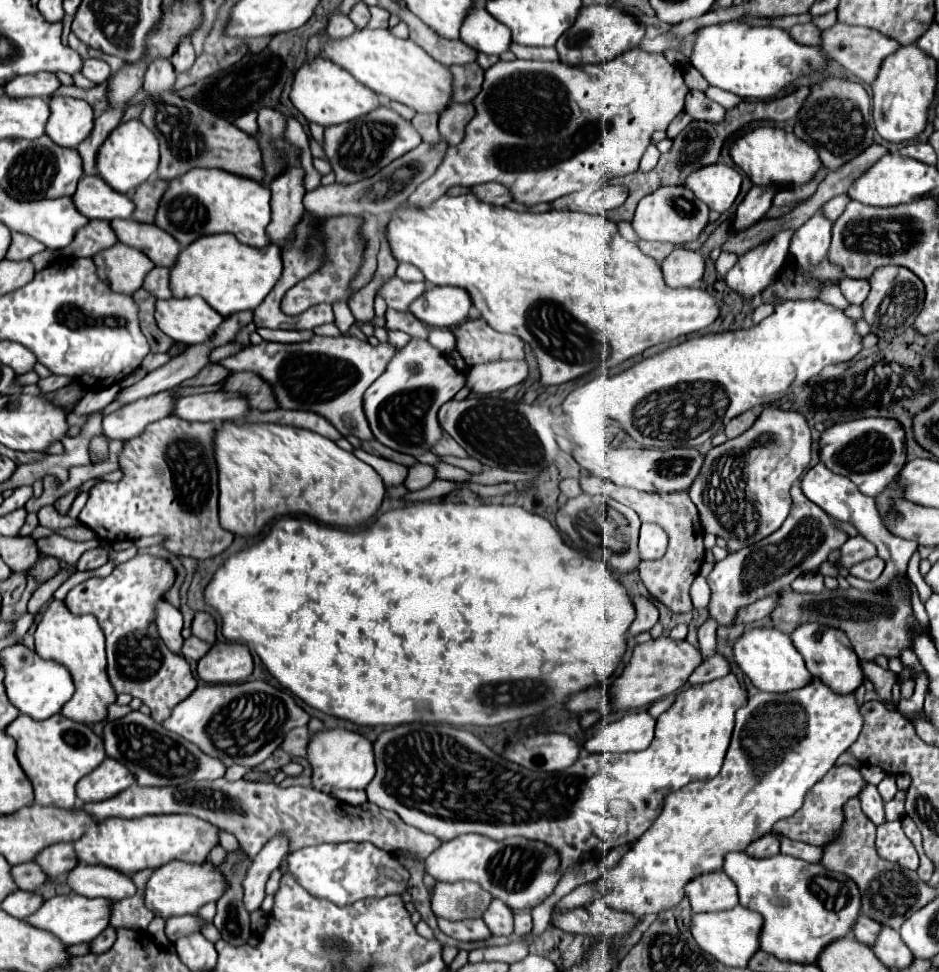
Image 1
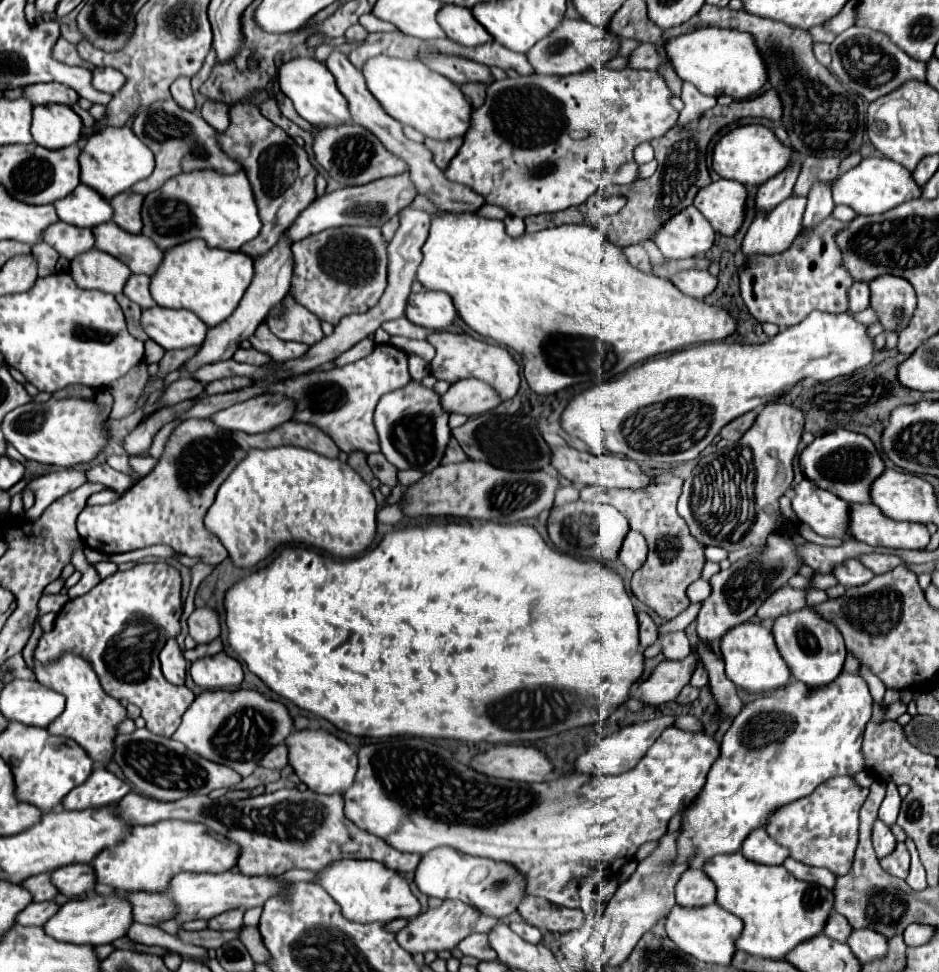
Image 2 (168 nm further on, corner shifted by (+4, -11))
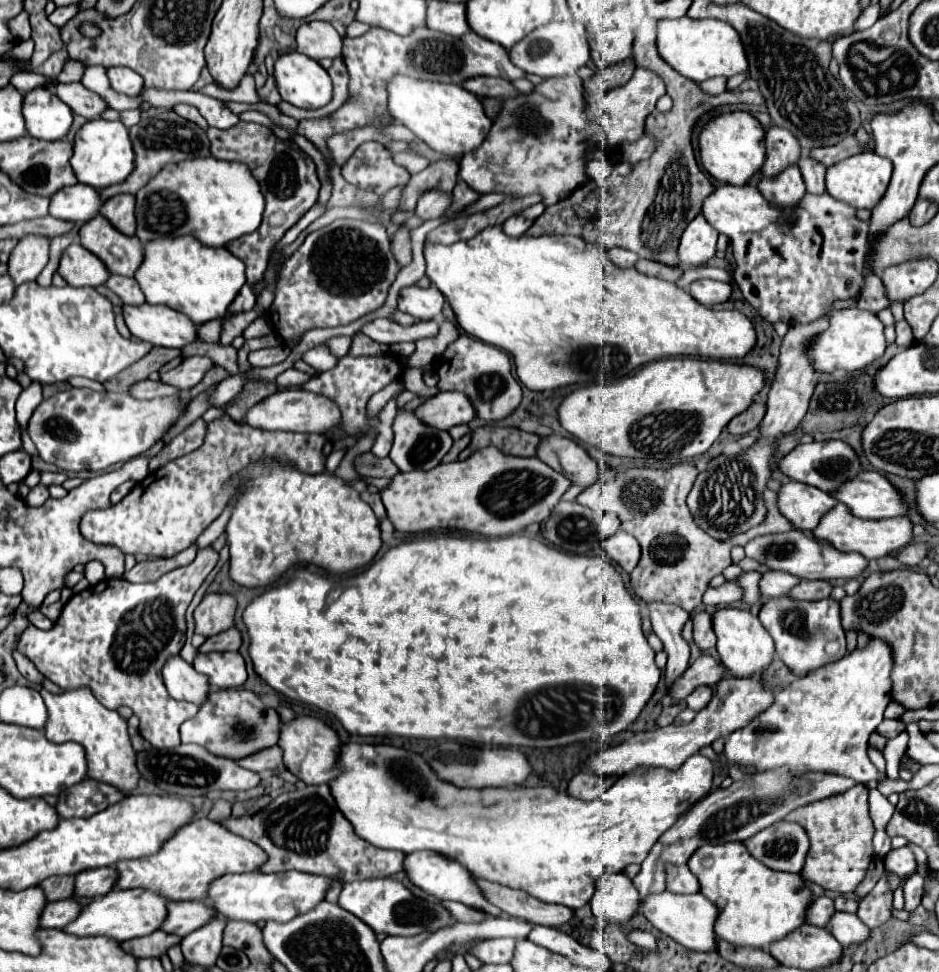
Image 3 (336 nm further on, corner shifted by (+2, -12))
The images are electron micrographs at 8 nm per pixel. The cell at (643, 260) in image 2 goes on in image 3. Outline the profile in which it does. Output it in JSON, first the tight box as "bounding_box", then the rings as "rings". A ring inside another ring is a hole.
{"bounding_box":[608,247,638,267],"rings":[[[614,247],[614,249],[608,249],[608,259],[618,265],[618,267],[634,267],[638,257],[636,253],[628,251],[628,249],[620,249],[620,247]]]}

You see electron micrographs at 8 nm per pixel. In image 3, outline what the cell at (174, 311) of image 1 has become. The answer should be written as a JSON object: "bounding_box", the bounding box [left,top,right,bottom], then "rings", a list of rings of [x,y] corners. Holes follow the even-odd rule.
{"bounding_box":[124,305,198,347],"rings":[[[124,305],[124,321],[130,333],[160,347],[184,347],[198,339],[196,325],[180,311],[164,305]]]}

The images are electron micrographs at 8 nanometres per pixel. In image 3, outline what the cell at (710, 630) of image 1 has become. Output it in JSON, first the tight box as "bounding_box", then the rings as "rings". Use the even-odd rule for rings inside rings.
{"bounding_box":[686,685,712,711],"rings":[[[700,685],[686,697],[686,703],[690,709],[700,711],[700,709],[704,709],[704,705],[708,705],[710,699],[712,699],[712,689],[708,685]]]}

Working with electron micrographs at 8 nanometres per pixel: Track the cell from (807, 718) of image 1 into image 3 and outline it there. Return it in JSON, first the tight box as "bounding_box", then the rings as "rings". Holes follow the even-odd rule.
{"bounding_box":[724,639,892,783],"rings":[[[872,639],[866,649],[856,649],[842,657],[840,661],[826,665],[824,669],[810,673],[808,677],[800,677],[790,683],[786,689],[774,695],[774,703],[748,721],[744,729],[736,729],[730,733],[724,745],[726,763],[736,765],[740,769],[752,767],[756,773],[760,771],[776,771],[788,767],[788,771],[796,777],[804,773],[834,773],[858,783],[876,781],[880,775],[872,761],[868,759],[868,737],[884,719],[882,713],[890,701],[890,669],[892,655],[888,645]]]}

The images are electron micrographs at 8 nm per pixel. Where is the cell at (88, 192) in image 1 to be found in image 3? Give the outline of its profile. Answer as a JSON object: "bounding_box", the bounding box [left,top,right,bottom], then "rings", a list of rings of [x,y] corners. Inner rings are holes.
{"bounding_box":[50,183,100,223],"rings":[[[76,183],[68,189],[60,189],[60,193],[56,193],[56,197],[50,199],[50,215],[72,223],[86,223],[100,215],[100,209],[100,193],[82,183]]]}

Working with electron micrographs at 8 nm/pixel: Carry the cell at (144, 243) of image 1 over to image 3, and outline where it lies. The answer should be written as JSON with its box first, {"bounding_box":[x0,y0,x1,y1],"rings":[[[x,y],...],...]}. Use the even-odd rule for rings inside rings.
{"bounding_box":[78,215,144,277],"rings":[[[102,215],[84,223],[78,235],[82,247],[100,257],[114,275],[132,277],[144,261],[144,243],[120,233]]]}

